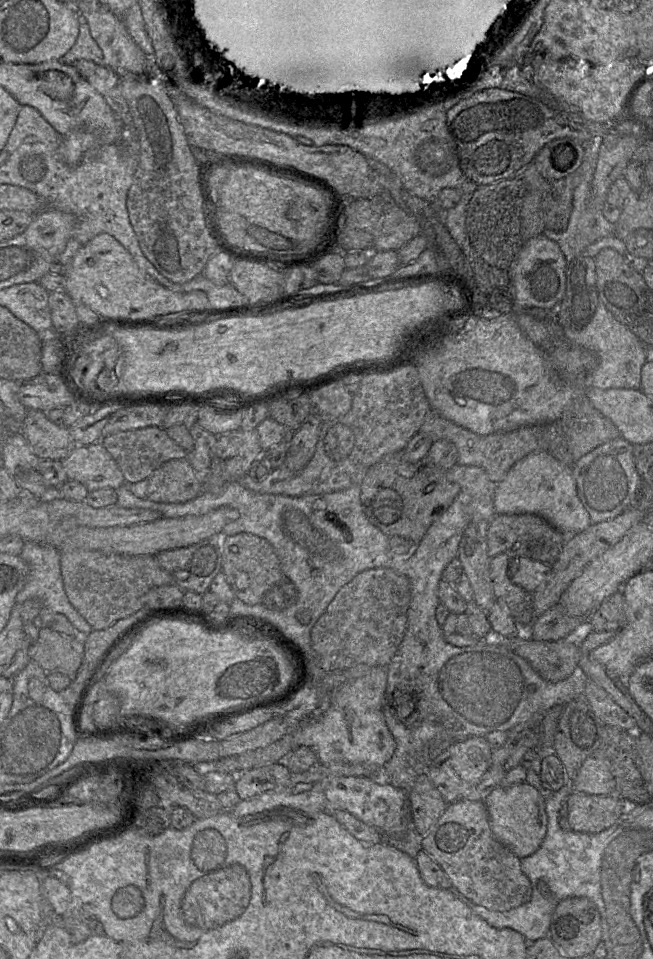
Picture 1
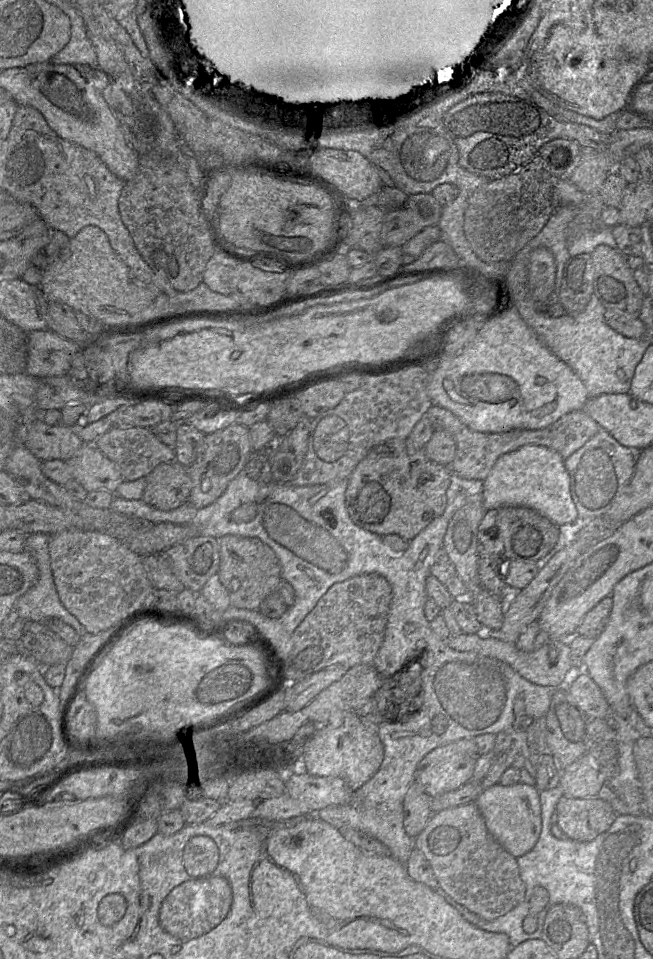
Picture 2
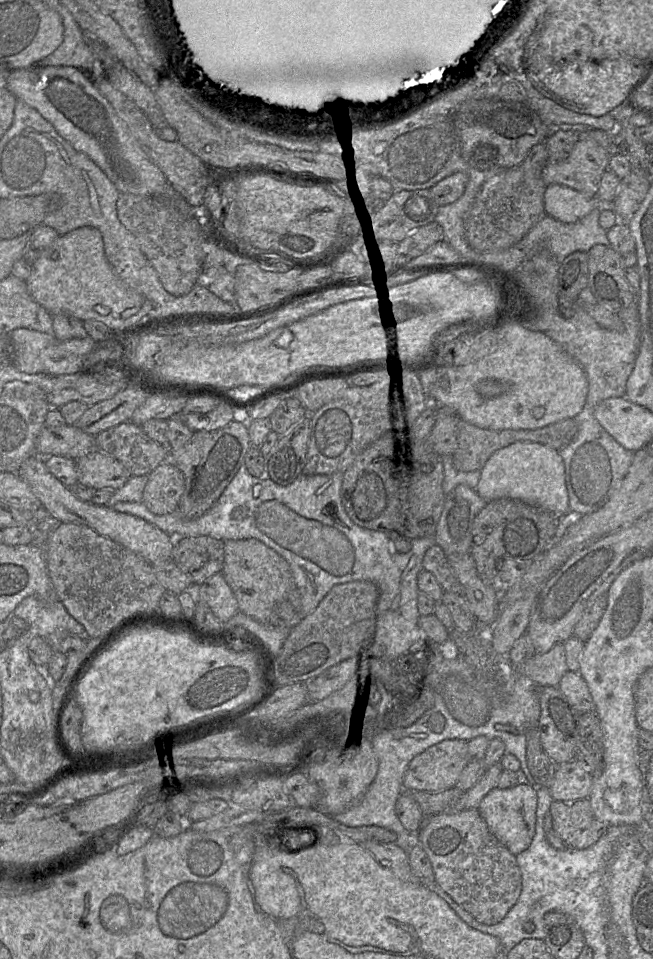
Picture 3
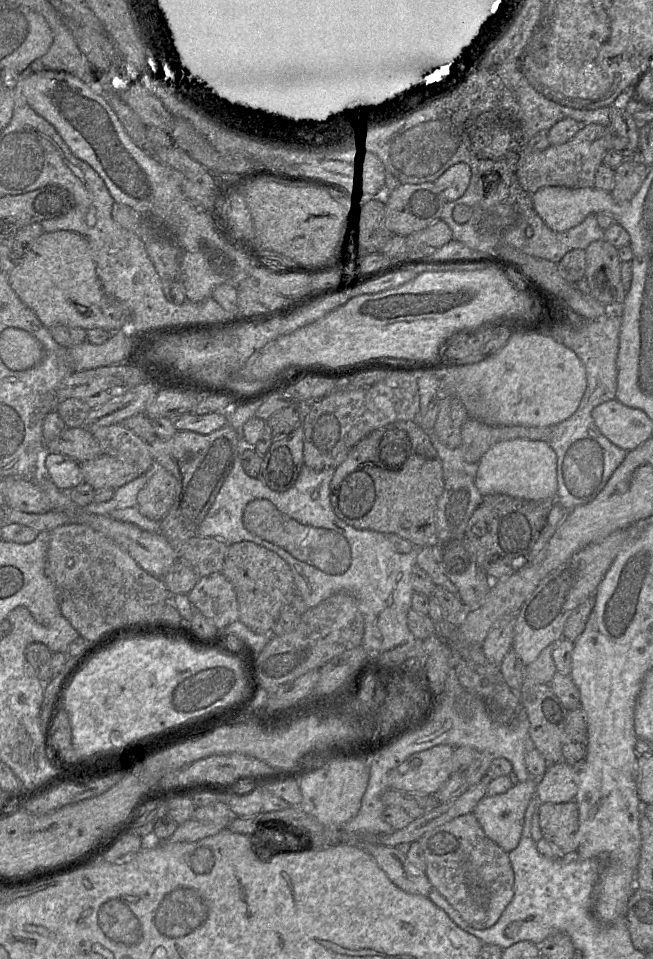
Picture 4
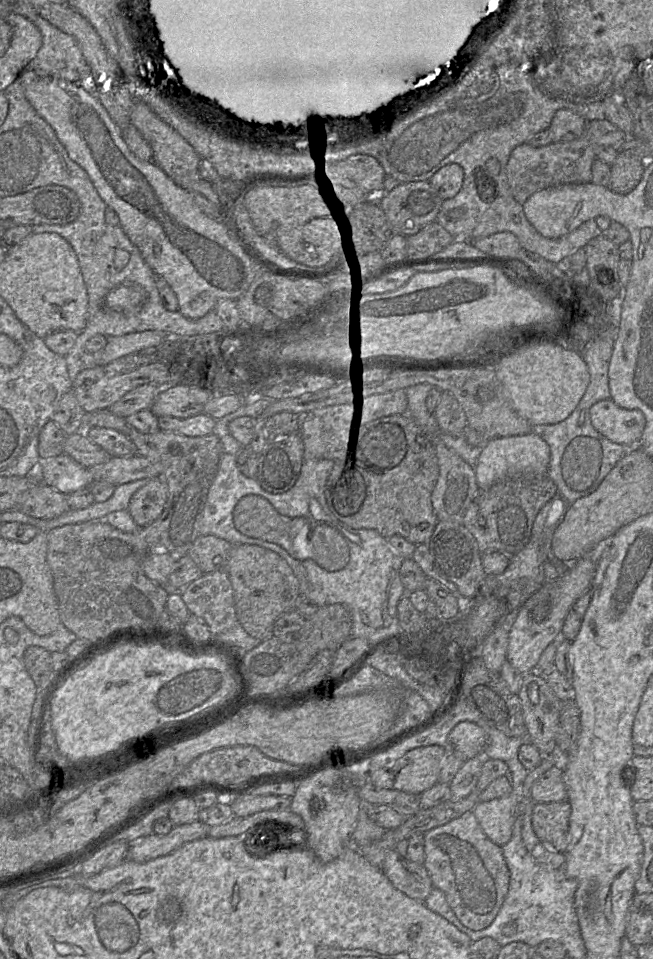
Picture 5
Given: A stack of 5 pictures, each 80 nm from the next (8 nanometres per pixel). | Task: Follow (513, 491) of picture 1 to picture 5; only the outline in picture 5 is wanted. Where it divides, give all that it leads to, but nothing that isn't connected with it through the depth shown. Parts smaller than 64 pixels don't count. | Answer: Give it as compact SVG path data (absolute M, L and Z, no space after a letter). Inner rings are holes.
M533 432L524 435L496 437L486 442L478 457L475 467L476 481L482 490L488 489L493 484L513 475L546 475L549 462L549 445Z

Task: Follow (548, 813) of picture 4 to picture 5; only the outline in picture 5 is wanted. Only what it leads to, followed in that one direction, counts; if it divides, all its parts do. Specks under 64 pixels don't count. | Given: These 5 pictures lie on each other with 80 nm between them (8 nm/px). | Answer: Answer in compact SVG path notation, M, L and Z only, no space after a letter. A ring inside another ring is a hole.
M567 800L534 804L532 827L540 842L564 854L568 847L570 815L571 805Z

